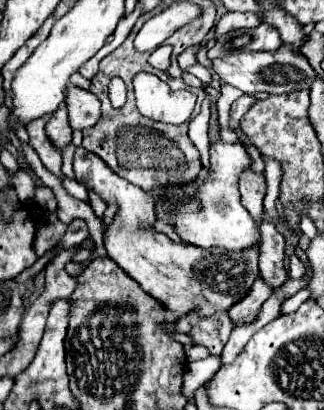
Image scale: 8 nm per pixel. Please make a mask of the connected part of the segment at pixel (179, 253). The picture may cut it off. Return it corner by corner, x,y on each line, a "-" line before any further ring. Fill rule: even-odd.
76,148
74,174
88,192
96,192
108,206
116,204
112,222
104,224
104,248
108,256
114,258
114,262
142,286
144,292
160,300
166,310
172,312
172,320
188,314
190,310
200,310
200,314
208,316
230,308
248,292
248,286
252,286
258,274
258,248
228,252
224,248
204,250
198,246
172,242
168,236
152,228
156,222
154,198
138,186
132,186
124,178
116,176
100,156
84,148

